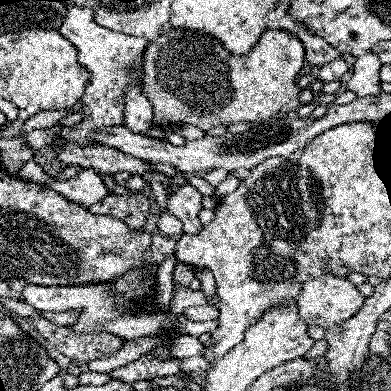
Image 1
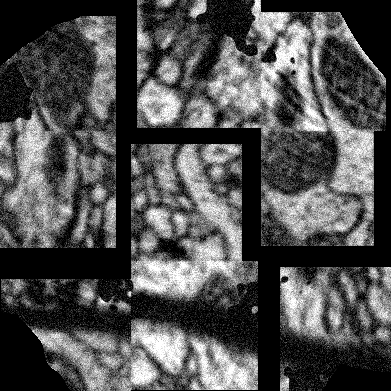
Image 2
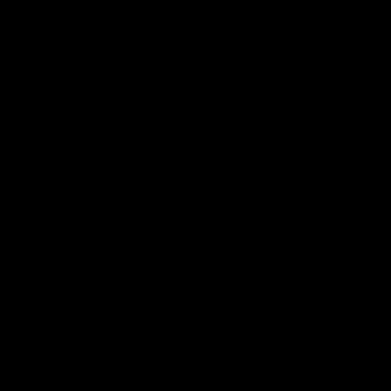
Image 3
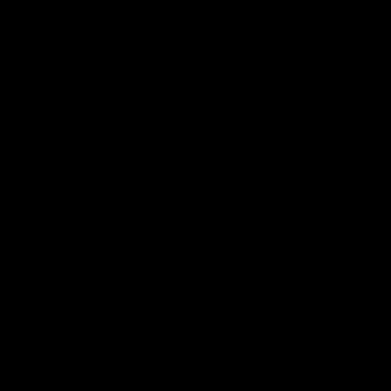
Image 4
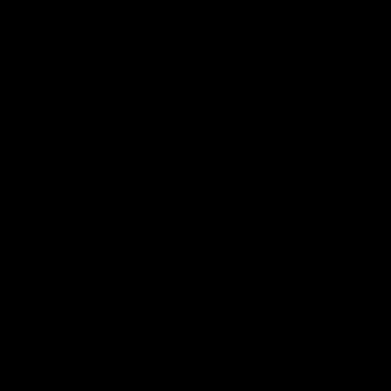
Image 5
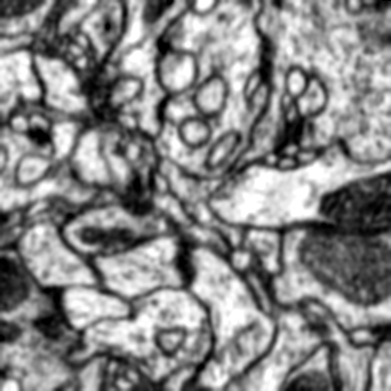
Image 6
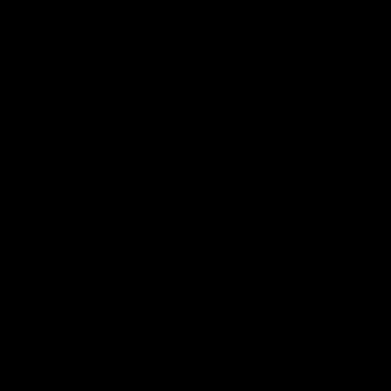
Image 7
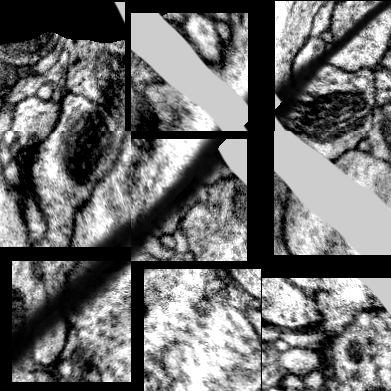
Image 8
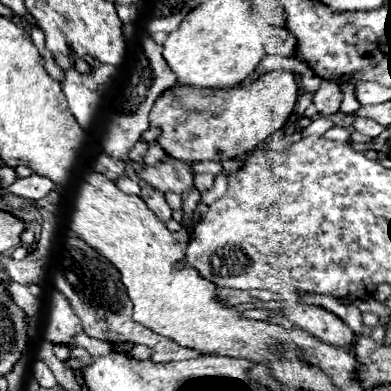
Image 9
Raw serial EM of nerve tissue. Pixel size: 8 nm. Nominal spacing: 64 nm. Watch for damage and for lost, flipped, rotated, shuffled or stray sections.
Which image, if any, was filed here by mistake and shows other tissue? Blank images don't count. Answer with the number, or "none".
6

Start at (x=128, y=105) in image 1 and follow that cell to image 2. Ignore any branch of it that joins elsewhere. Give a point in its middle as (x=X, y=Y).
(x=221, y=150)

